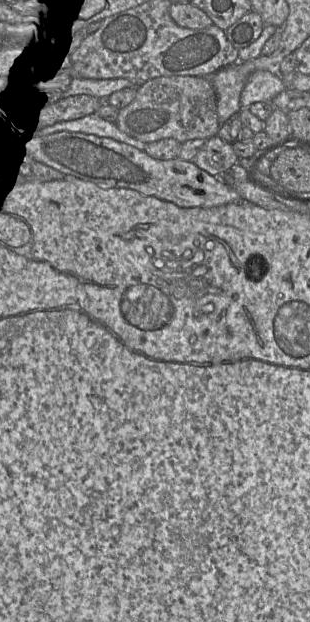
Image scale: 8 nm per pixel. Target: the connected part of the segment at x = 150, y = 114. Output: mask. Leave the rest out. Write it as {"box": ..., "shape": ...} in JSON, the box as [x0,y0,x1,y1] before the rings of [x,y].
{"box":[116,76,220,144],"shape":[[[165,76],[150,79],[137,88],[135,99],[119,111],[116,122],[127,135],[145,144],[173,138],[183,144],[193,139],[209,139],[220,128],[217,96],[205,77]]]}

